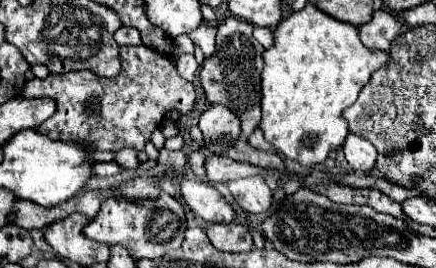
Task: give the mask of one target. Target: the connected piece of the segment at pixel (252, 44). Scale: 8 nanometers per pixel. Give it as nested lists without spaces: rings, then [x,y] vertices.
[[[235,17],[225,19],[217,29],[217,51],[211,57],[205,57],[199,69],[199,81],[205,91],[205,97],[211,105],[225,105],[241,119],[241,135],[233,149],[227,151],[227,157],[233,161],[257,165],[265,171],[265,183],[275,191],[279,187],[281,173],[285,173],[283,159],[263,159],[263,151],[247,143],[249,135],[261,121],[261,69],[263,69],[263,45],[253,37],[253,25]]]

